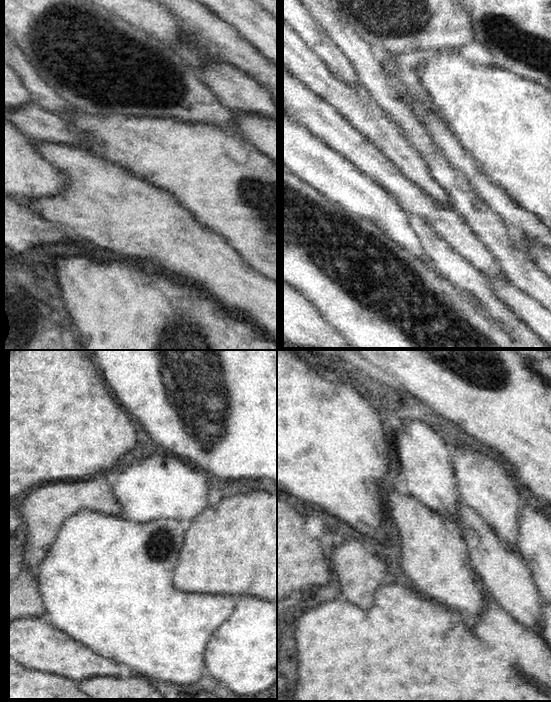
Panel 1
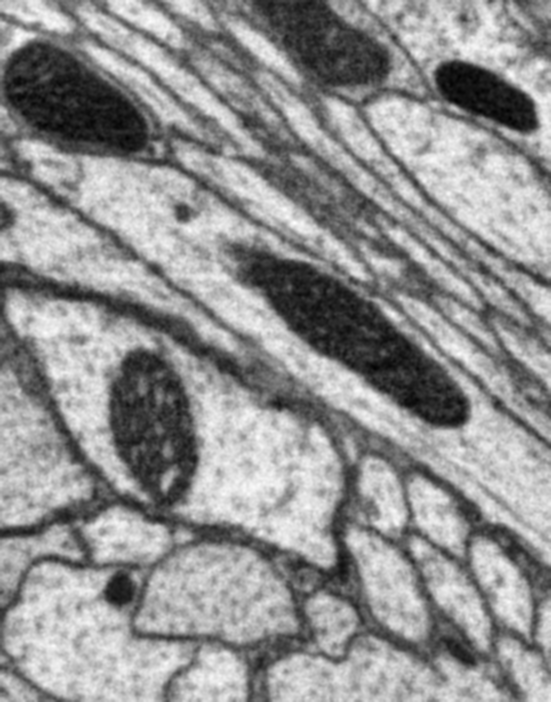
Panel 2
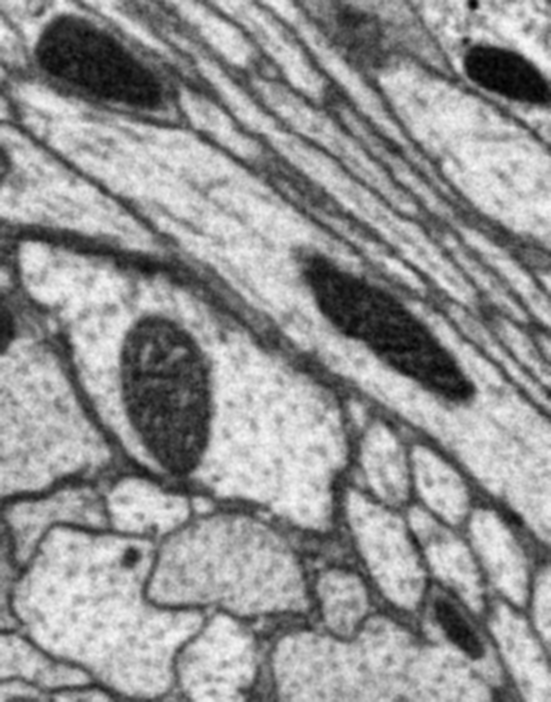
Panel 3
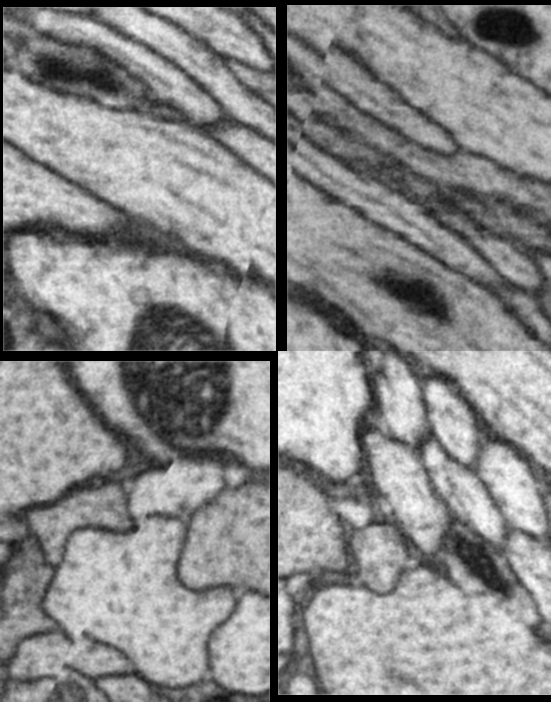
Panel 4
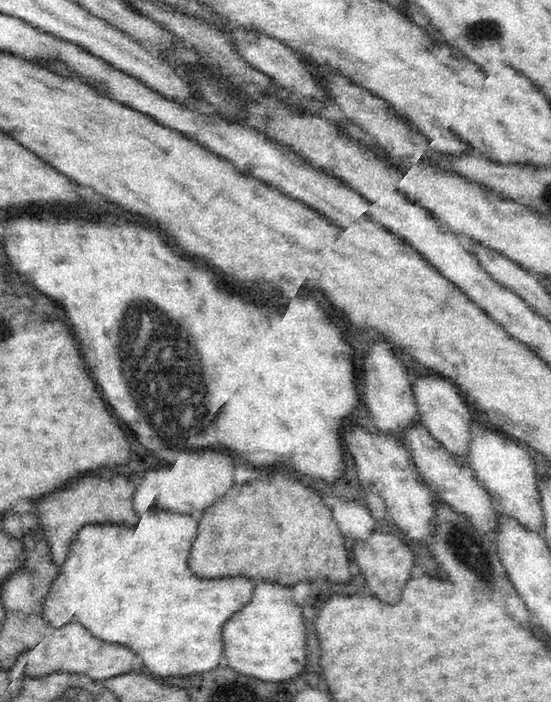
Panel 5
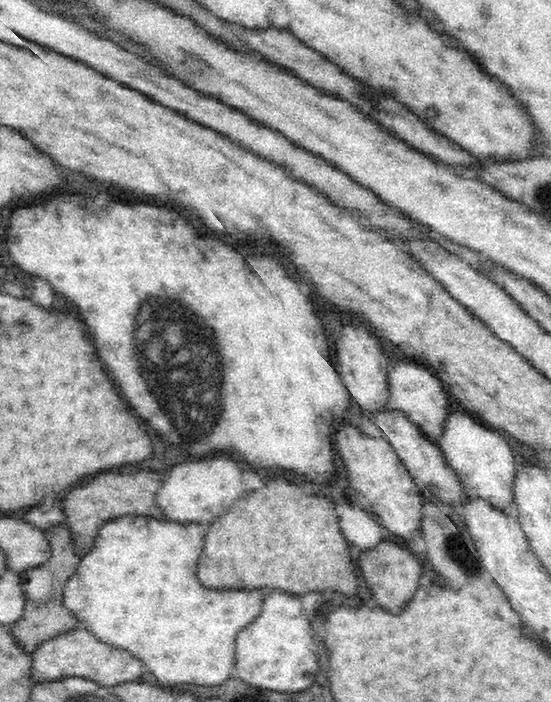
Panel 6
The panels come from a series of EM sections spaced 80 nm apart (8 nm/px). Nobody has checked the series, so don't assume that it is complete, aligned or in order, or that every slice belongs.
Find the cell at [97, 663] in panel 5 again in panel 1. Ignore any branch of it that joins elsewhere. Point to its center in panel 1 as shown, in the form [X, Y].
[28, 640]

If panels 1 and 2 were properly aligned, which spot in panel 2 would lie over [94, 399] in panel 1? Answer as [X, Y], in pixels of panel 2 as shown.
[47, 449]

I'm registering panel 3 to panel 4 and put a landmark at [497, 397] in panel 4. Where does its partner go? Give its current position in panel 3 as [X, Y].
[478, 446]

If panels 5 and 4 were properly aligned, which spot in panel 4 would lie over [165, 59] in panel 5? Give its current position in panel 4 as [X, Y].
[161, 55]

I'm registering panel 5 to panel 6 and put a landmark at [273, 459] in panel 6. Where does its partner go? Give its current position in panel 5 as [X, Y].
[271, 446]

